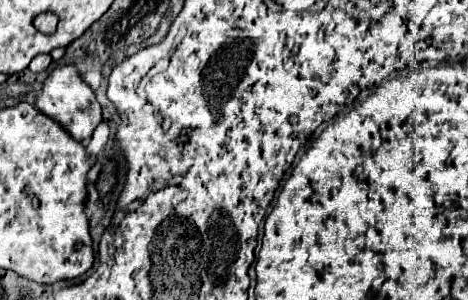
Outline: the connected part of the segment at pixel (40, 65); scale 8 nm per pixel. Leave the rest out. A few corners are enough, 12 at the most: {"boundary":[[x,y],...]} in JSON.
{"boundary":[[38,54],[30,62],[32,72],[44,72],[52,62],[50,54]]}

